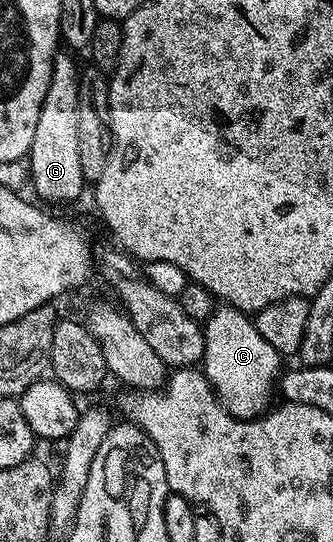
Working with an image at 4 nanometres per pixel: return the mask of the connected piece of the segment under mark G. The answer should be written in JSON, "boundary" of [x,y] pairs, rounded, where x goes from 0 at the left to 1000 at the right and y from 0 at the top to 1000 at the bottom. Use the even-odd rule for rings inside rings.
{"boundary":[[[177,94],[153,109],[153,144],[147,161],[129,170],[123,212],[105,216],[105,240],[99,264],[87,277],[90,347],[105,347],[117,363],[141,371],[225,371],[249,356],[255,336],[243,323],[243,286],[237,284],[231,258],[231,190],[237,188],[237,138],[240,122],[225,122],[225,113],[210,105],[210,96]]]}

